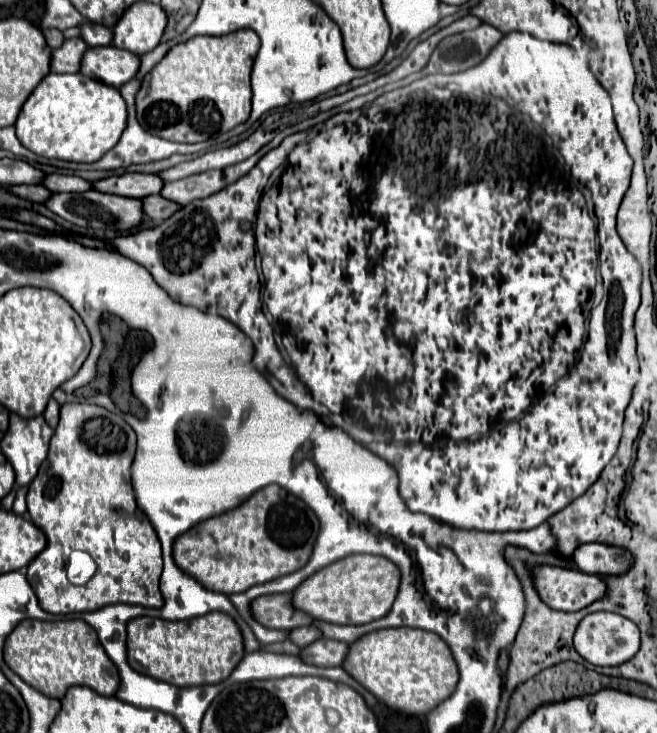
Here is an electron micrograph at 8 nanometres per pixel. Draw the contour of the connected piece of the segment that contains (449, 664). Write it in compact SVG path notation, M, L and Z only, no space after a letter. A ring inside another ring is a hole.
M386 628L370 632L350 644L348 658L342 666L382 702L406 714L428 714L452 696L460 678L458 664L448 644L438 634L418 628Z

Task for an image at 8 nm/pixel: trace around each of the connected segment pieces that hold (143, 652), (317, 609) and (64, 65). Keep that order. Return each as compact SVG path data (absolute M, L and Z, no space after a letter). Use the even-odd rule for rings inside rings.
M210 612L198 618L170 622L164 618L136 618L128 622L128 662L146 676L174 686L218 684L232 674L244 658L240 626L224 612Z
M352 554L304 580L294 590L294 606L316 620L334 624L368 624L384 618L392 610L398 588L400 570L392 560L372 554Z
M70 38L52 52L52 72L80 72L80 62L88 44L82 38Z

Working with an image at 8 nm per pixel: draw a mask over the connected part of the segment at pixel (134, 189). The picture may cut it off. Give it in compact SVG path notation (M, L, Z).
M140 172L110 176L94 182L94 190L128 198L146 198L150 194L160 194L162 186L164 180L158 174L140 174Z

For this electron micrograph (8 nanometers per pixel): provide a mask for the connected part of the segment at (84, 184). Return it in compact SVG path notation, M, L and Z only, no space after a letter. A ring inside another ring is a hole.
M50 174L46 176L44 186L50 192L86 192L92 188L92 182L70 174Z

